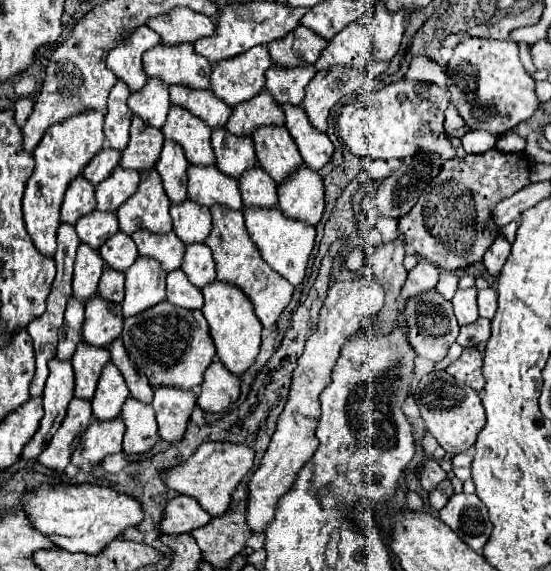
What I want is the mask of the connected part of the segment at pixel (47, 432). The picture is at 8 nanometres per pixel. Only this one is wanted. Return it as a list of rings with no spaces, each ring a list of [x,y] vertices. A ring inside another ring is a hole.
[[[54,358],[48,362],[48,368],[50,368],[50,374],[48,374],[44,394],[42,394],[44,418],[40,422],[38,432],[34,434],[34,438],[28,442],[28,446],[22,452],[24,460],[36,460],[42,454],[44,446],[48,446],[48,440],[52,440],[56,430],[62,426],[68,404],[74,396],[72,364]]]

